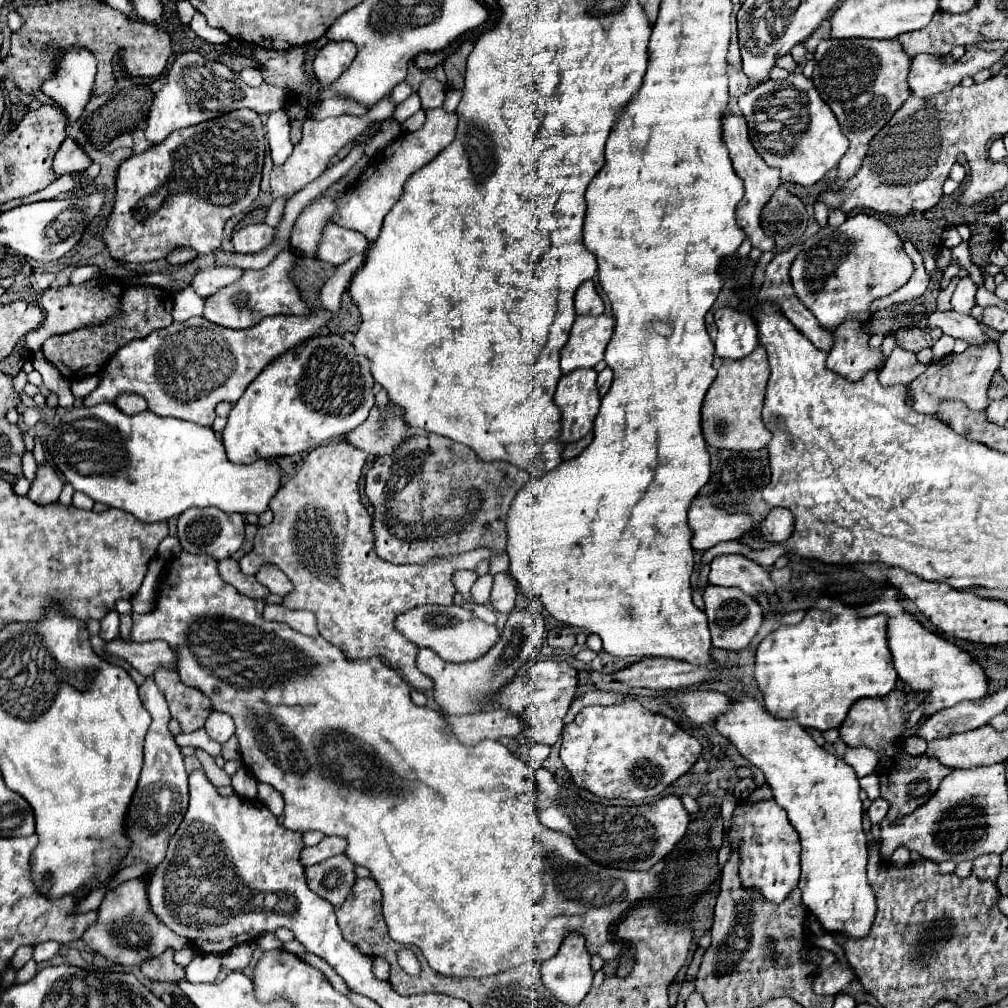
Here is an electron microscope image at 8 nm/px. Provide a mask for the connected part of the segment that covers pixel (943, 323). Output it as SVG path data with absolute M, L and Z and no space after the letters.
M935 311L929 313L927 319L929 319L929 327L939 327L945 335L963 339L971 347L981 347L985 343L991 343L989 335L979 327L977 319L971 315L963 315L957 311Z

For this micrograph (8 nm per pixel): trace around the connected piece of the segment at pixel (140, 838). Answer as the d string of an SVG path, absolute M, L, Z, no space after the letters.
M147 677L139 685L139 695L141 695L145 709L151 713L153 723L149 725L149 731L145 737L145 765L141 771L141 779L139 779L137 791L133 795L129 813L127 813L125 833L133 845L123 863L131 865L131 863L143 859L143 861L147 861L149 869L153 869L159 865L159 859L163 859L163 855L167 851L167 843L169 843L171 835L177 831L177 827L185 815L189 793L187 793L187 771L183 765L183 755L181 755L177 743L173 741L173 735L167 729L167 723L171 717L169 717L169 707L167 707L163 693L155 685L155 681L151 677Z

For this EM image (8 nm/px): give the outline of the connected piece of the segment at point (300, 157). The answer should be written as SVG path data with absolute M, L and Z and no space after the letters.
M343 115L343 117L329 117L329 119L323 119L323 121L309 121L307 119L303 123L303 137L295 145L295 149L293 149L291 157L287 159L287 163L283 167L273 167L273 171L271 171L271 193L273 193L273 199L279 197L279 195L291 197L297 191L301 191L307 183L315 181L327 169L327 163L349 141L353 141L357 135L361 135L367 125L369 125L369 117L367 115L363 115L363 117Z

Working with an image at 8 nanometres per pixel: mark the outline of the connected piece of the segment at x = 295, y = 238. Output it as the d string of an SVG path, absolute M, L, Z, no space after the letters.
M321 197L315 199L309 207L305 207L293 229L291 249L297 255L313 257L317 253L317 241L321 237L323 223L329 223L333 213L335 213L335 197Z

